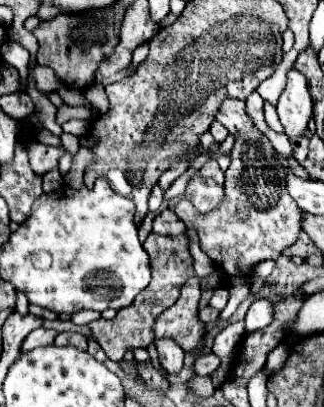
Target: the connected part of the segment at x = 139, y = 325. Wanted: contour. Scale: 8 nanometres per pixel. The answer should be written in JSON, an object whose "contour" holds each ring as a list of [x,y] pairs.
{"contour":[[[150,233],[144,241],[144,249],[150,255],[150,267],[152,267],[152,281],[150,285],[134,299],[132,305],[120,309],[112,321],[98,319],[90,323],[92,335],[108,355],[108,359],[120,363],[128,347],[148,347],[152,343],[152,323],[156,315],[160,315],[164,309],[172,307],[176,299],[180,297],[180,289],[186,283],[188,277],[194,275],[192,271],[192,257],[188,253],[188,237],[180,235],[176,239],[172,237],[160,237],[156,233]]]}

